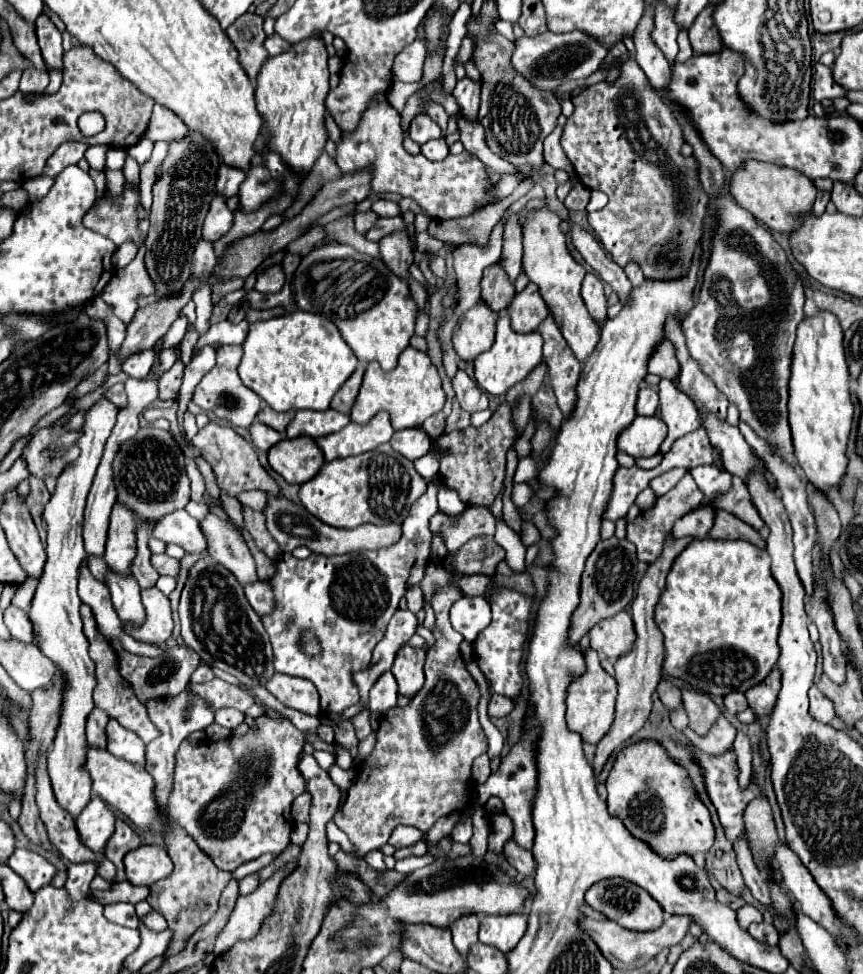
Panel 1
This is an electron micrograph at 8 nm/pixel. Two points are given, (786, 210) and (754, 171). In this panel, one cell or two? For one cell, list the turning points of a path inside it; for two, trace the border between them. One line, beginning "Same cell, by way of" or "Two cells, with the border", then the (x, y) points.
Same cell, by way of (776, 188)

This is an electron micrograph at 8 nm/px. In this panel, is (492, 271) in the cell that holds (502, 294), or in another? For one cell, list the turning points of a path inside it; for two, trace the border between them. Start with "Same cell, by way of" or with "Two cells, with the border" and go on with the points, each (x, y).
Same cell, by way of (500, 279)

